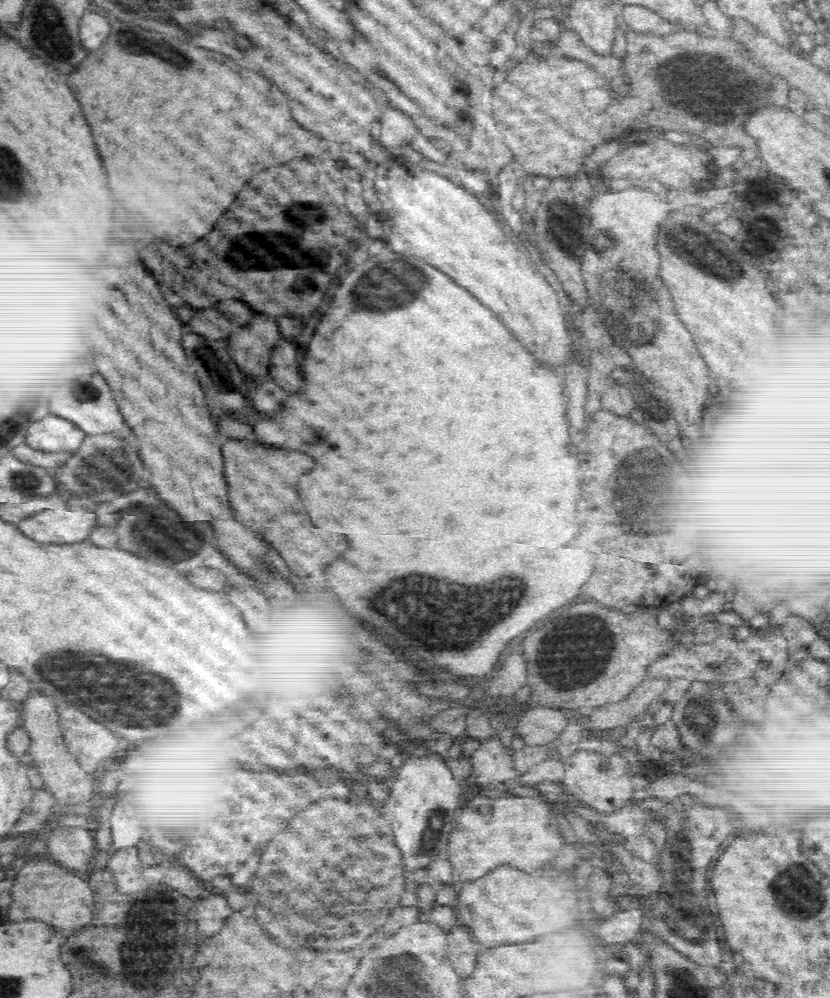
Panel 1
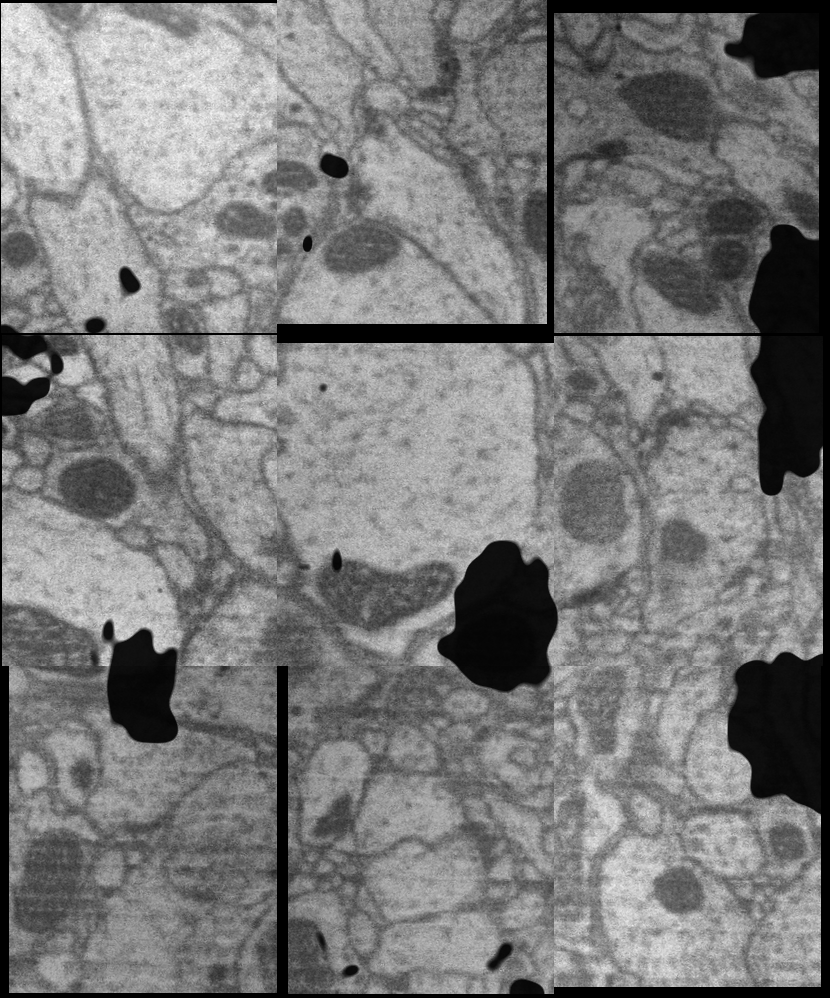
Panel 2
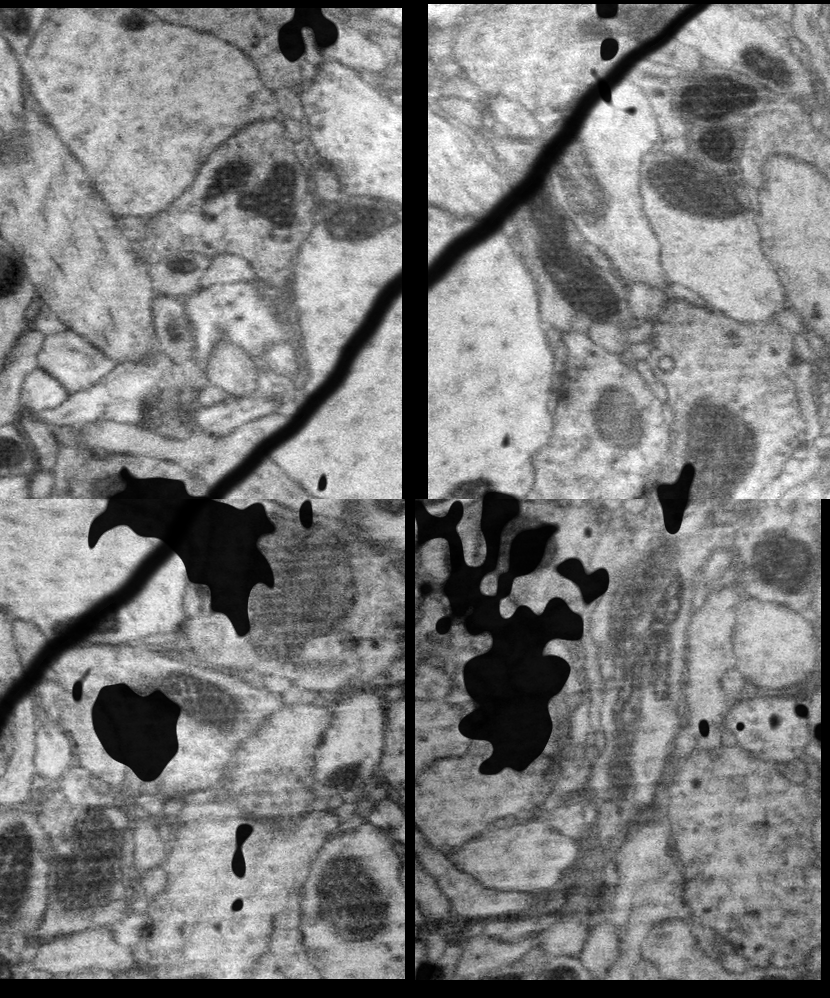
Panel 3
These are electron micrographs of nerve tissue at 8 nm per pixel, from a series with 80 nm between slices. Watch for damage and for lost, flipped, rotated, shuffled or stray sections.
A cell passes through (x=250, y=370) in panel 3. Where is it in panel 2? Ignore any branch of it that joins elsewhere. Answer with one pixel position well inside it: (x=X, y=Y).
(x=226, y=319)

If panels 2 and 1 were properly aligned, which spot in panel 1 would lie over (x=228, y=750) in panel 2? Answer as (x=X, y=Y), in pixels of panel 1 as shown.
(x=316, y=792)

